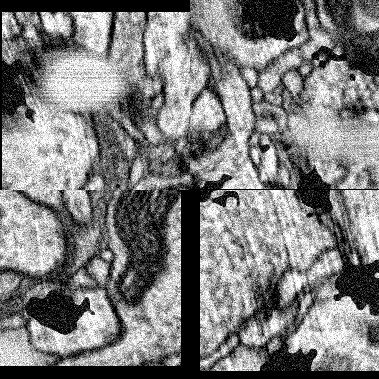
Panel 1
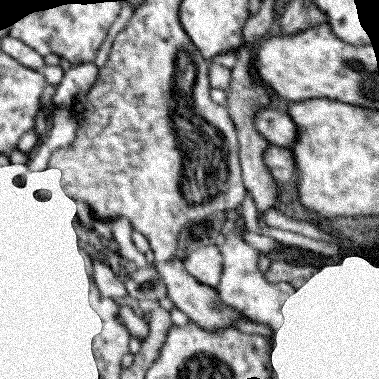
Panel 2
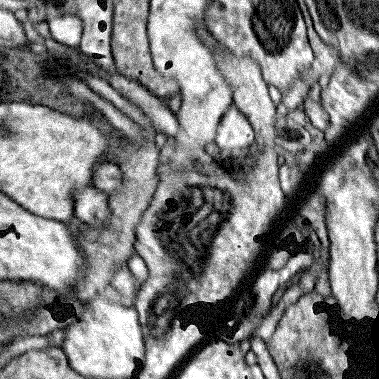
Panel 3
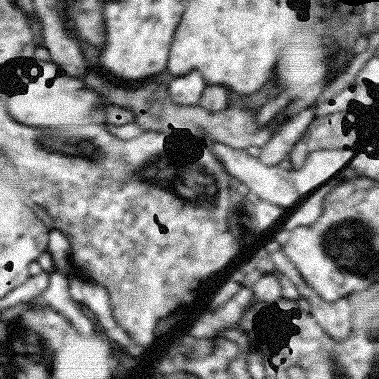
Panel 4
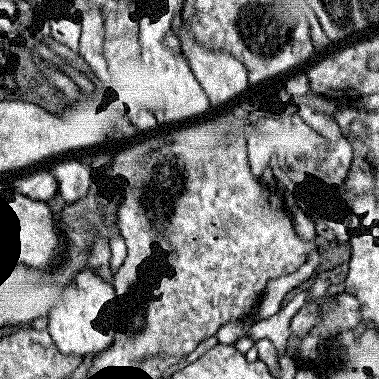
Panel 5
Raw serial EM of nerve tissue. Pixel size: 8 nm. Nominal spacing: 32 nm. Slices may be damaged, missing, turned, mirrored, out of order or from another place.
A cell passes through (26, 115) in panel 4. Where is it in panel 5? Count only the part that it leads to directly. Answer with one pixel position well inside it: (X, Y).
(84, 320)

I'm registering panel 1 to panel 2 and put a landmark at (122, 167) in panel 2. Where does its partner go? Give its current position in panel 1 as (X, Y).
(255, 218)

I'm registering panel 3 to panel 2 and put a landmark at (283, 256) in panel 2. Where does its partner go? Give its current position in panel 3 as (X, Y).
(150, 97)

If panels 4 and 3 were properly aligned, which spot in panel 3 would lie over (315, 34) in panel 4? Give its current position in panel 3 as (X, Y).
(34, 90)

